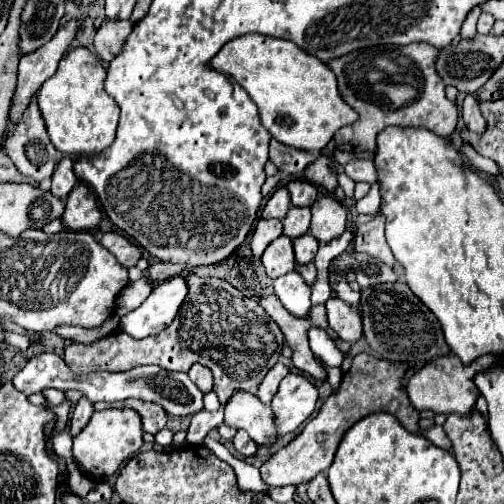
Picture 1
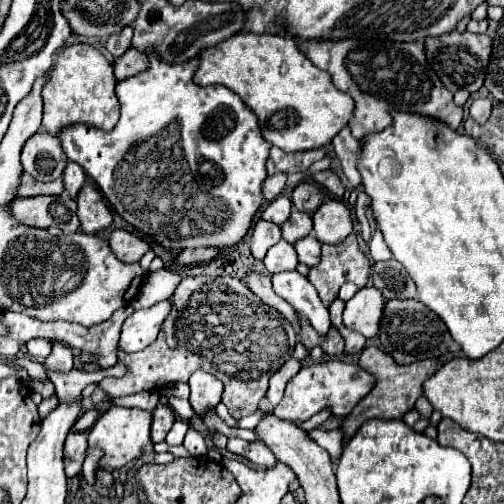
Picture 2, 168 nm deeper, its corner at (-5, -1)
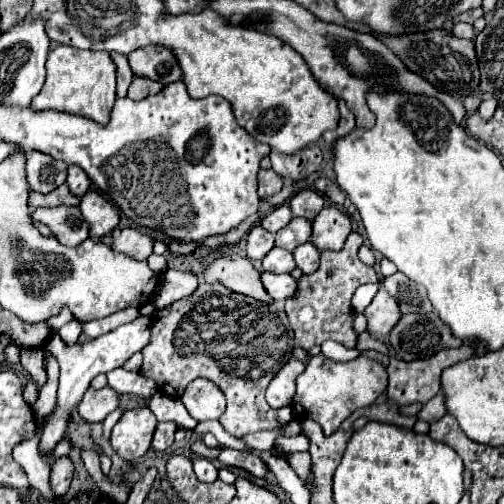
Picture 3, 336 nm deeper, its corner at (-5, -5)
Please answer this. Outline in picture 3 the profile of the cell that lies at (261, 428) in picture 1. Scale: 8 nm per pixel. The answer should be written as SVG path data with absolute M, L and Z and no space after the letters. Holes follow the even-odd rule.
M290 452L284 456L290 468L304 480L304 486L312 492L314 490L314 474L310 472L310 454L308 452Z

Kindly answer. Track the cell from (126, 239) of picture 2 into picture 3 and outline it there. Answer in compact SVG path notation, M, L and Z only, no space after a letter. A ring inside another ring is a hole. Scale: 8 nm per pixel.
M124 228L112 242L114 252L128 254L134 260L146 260L152 254L152 246L154 240L134 228Z

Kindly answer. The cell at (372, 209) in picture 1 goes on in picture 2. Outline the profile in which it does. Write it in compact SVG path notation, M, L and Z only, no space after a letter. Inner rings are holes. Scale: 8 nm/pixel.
M376 230L376 234L370 240L370 258L374 262L378 262L378 260L390 260L390 250L386 248L386 242L382 240L382 236L378 236L378 230Z

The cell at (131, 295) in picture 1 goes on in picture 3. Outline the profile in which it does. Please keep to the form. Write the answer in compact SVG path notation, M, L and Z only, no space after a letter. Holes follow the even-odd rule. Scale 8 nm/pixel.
M166 270L164 276L160 278L158 292L150 300L150 304L154 304L156 310L168 308L176 300L190 296L196 290L196 286L198 286L198 278L194 274L178 272L178 270Z

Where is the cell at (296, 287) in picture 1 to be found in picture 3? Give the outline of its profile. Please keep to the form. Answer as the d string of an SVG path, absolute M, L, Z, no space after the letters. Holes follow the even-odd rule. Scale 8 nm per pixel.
M262 272L262 284L274 300L286 300L286 298L294 296L294 292L298 288L298 282L290 274Z

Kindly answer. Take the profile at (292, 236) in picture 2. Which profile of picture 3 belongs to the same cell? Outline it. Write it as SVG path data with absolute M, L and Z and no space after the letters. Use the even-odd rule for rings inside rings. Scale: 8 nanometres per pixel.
M292 218L286 228L276 232L276 246L292 252L296 246L308 242L310 234L312 234L312 222L310 220Z

